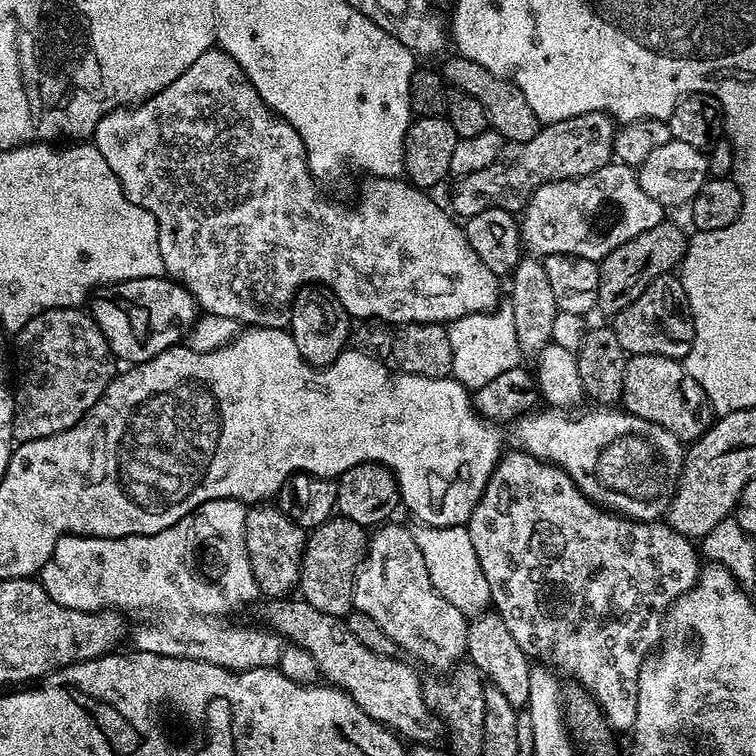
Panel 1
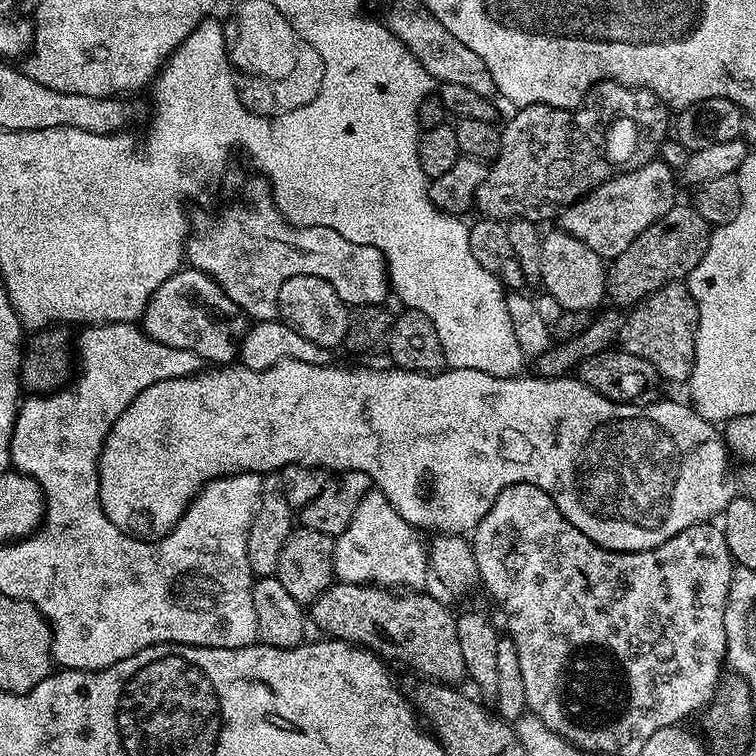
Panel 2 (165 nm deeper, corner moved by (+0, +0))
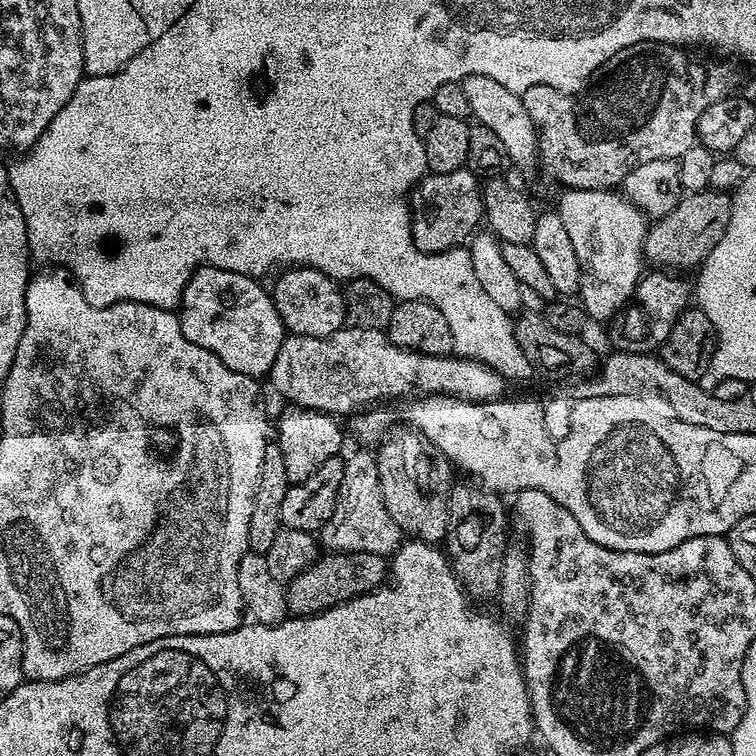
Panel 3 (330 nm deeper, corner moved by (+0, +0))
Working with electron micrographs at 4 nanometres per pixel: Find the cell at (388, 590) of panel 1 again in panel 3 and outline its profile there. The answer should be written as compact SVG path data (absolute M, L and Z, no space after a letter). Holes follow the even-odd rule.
M360 448L349 456L343 457L342 486L338 490L336 512L330 517L327 524L320 529L318 540L328 552L373 552L388 558L395 553L402 543L402 533L398 522L390 518L390 510L386 510L386 502L382 502L382 490L378 486L378 468L375 455L371 451Z

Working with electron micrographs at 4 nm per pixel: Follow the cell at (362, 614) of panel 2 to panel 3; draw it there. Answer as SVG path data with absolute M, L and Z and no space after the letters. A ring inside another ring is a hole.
M328 552L288 583L288 611L293 617L316 616L328 608L353 600L355 596L373 592L385 583L389 576L389 561L373 552Z

